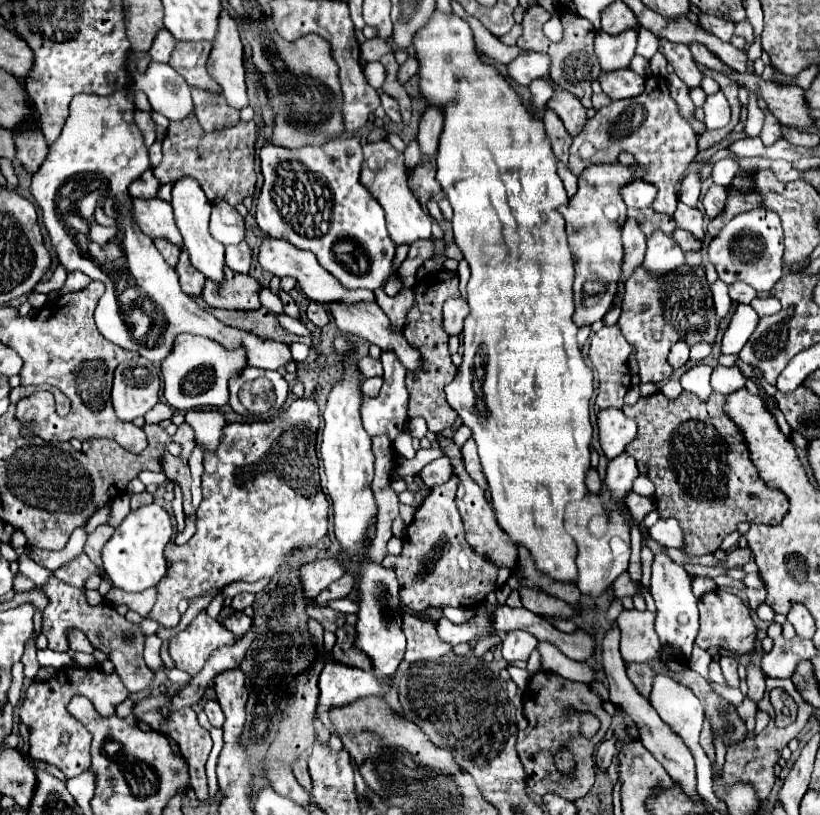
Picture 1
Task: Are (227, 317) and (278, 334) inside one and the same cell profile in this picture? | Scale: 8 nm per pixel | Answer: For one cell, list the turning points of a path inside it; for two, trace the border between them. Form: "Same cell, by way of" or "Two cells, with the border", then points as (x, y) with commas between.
Same cell, by way of (254, 321)

